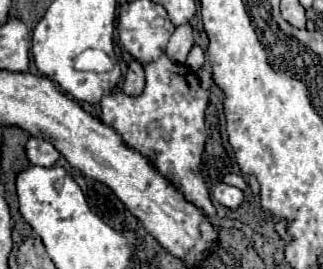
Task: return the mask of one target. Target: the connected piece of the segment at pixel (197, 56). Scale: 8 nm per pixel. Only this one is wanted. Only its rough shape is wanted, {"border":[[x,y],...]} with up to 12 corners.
{"border":[[199,46],[189,50],[185,64],[193,72],[203,66],[205,52]]}

